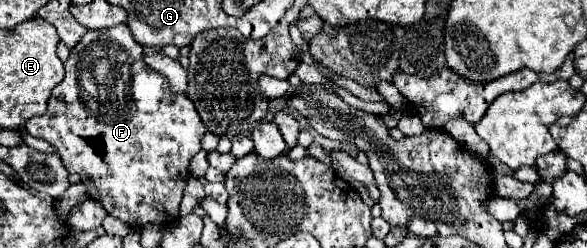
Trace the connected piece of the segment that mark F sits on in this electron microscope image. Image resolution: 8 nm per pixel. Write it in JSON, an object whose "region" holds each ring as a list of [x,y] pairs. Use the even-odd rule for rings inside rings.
{"region":[[[125,24],[81,38],[65,62],[63,82],[51,92],[47,112],[31,118],[25,130],[49,142],[63,166],[81,176],[89,196],[101,202],[109,216],[119,218],[131,228],[143,228],[145,224],[169,226],[177,222],[179,202],[189,178],[189,162],[201,150],[201,138],[207,132],[193,102],[185,94],[171,94],[167,78],[145,66],[143,48]]]}

